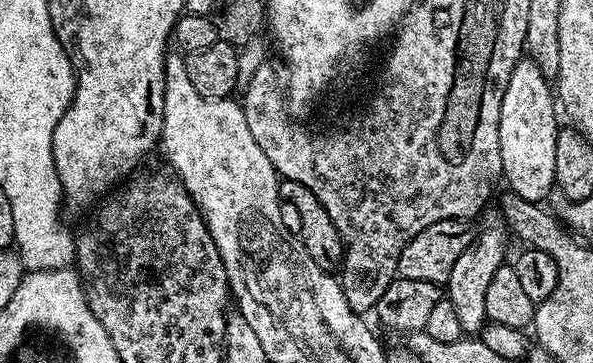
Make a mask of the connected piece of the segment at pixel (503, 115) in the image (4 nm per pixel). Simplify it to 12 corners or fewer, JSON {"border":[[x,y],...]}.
{"border":[[521,57],[502,96],[507,189],[543,203],[556,185],[554,90]]}

